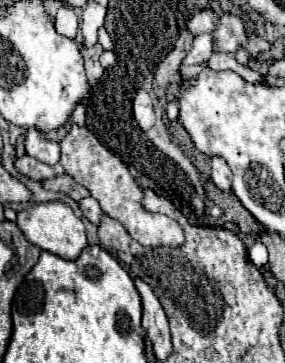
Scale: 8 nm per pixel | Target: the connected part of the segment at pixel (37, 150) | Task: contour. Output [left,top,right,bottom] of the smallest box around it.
[26,127,60,165]

